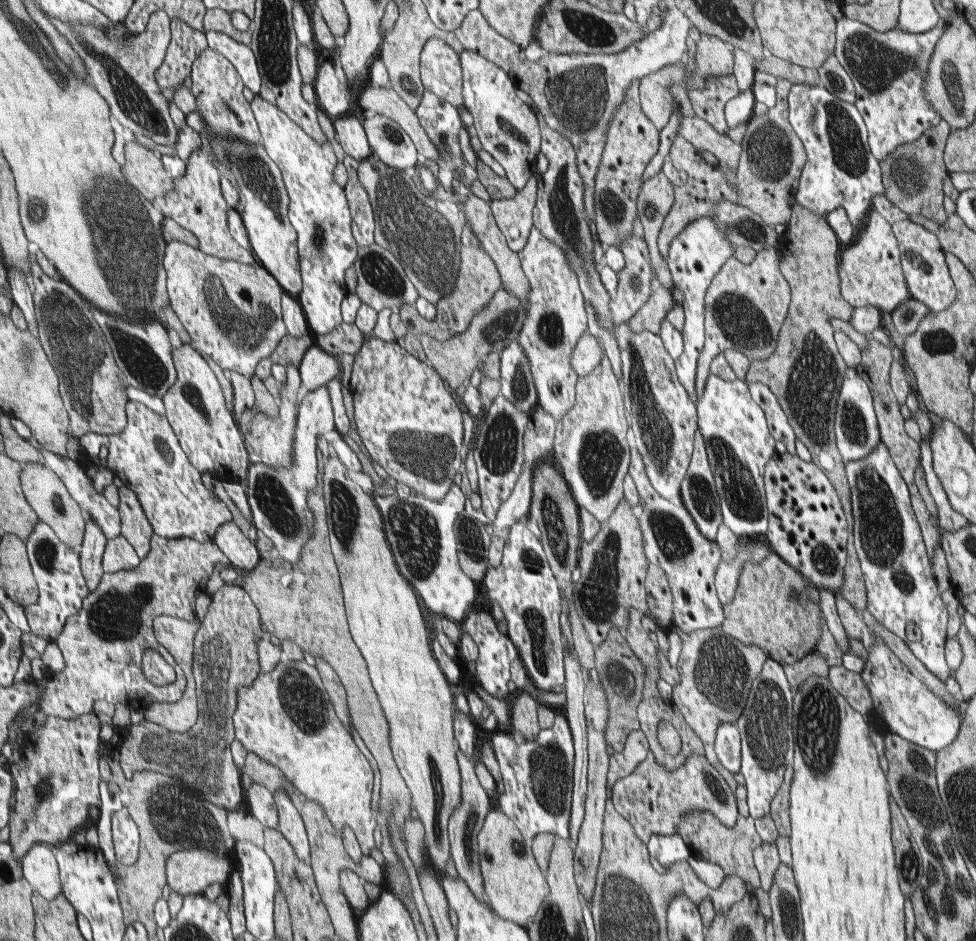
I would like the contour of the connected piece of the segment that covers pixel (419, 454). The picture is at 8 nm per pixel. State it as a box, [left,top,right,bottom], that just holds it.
[350,336,462,500]

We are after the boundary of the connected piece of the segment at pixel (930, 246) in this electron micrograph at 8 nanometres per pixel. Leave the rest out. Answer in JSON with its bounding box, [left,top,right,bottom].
[891,218,958,313]

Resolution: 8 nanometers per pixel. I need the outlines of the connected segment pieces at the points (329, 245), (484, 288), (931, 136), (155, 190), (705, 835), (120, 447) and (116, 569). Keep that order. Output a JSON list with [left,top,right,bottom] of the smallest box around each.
[[252,94,359,336],[399,242,502,342],[880,119,952,221],[123,140,174,201],[677,811,764,888],[79,401,234,542],[103,534,141,573]]

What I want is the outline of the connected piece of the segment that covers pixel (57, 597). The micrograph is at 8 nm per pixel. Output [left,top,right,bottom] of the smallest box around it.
[24,521,89,643]

